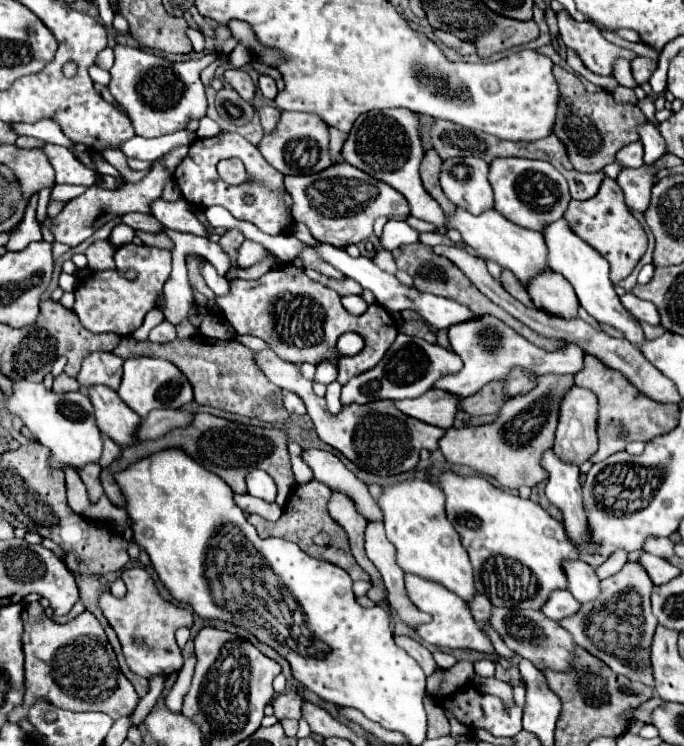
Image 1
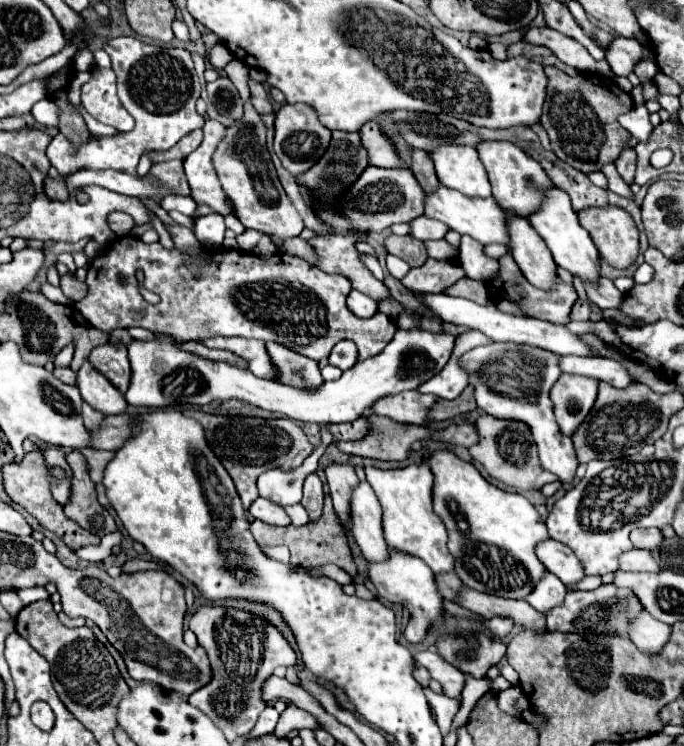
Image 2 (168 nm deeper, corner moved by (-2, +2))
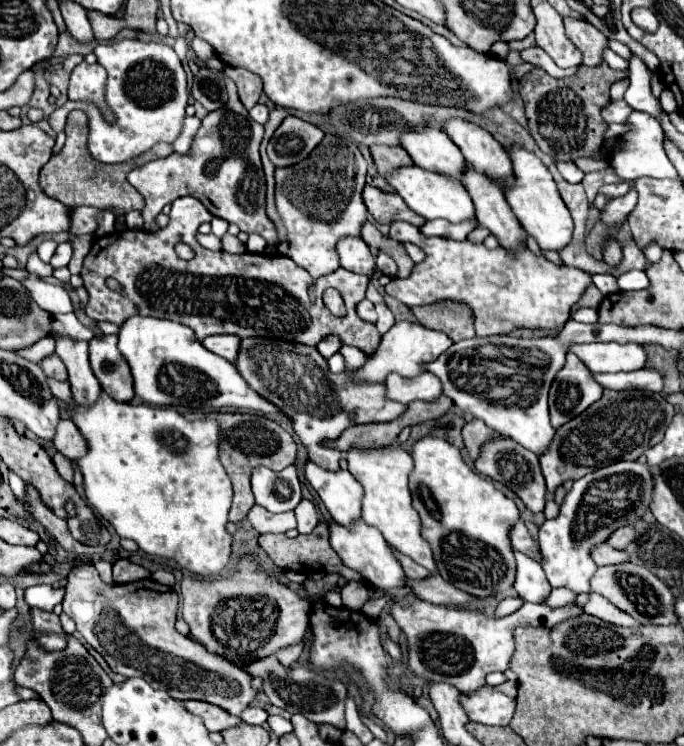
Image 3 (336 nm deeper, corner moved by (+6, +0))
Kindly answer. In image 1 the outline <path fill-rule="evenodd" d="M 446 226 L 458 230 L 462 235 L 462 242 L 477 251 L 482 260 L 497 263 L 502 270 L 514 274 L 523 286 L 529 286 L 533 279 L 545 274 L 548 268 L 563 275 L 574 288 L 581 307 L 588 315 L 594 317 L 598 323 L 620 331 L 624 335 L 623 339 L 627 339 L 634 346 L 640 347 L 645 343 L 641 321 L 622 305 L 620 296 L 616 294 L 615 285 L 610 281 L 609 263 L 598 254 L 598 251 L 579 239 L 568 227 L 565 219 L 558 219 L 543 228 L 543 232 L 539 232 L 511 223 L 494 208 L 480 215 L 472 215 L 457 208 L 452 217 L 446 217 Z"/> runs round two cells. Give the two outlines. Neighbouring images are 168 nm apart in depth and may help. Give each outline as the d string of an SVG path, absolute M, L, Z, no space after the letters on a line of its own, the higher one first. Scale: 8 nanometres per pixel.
M457 208L452 217L446 217L446 226L458 230L462 235L462 242L477 251L482 260L497 263L502 270L514 274L523 286L529 286L533 279L538 278L538 275L545 274L549 268L549 251L543 232L519 227L519 225L505 219L494 208L480 215L472 215L468 211Z
M563 218L543 228L543 235L548 245L549 269L563 275L564 279L572 285L581 307L587 311L588 315L594 317L598 323L609 325L616 331L620 331L624 335L623 339L627 339L634 346L640 347L645 343L641 321L627 311L620 301L620 296L616 294L615 285L609 278L609 263L606 259L579 239Z

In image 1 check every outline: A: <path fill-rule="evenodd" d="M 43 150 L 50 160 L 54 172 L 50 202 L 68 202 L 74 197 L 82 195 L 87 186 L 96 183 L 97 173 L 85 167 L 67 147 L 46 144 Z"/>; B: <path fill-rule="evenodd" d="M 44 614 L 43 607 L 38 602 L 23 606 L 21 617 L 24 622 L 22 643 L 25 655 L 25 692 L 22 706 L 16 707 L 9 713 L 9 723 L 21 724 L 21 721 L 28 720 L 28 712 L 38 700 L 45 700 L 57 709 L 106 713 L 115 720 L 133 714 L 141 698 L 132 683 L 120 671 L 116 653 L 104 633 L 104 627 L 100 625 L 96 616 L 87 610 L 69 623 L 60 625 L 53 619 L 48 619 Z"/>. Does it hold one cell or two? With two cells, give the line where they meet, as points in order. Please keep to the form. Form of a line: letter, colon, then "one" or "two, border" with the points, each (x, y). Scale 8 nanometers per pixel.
A: two, border (54, 183), (70, 184), (86, 186)
B: one

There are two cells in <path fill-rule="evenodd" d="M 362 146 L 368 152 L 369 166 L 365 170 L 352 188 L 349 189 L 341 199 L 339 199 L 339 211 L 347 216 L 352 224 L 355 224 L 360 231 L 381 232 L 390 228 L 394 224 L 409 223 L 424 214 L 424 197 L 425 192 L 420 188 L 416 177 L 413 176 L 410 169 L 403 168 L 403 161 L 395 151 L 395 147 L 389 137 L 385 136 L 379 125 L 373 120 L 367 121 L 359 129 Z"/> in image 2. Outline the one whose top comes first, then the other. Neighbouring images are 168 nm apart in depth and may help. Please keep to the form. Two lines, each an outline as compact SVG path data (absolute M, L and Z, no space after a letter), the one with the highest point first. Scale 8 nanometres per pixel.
M373 120L367 121L359 129L362 146L368 152L369 166L403 168L403 161L395 151L389 137L385 136L379 125Z
M368 166L355 185L339 199L339 211L360 231L381 232L394 224L409 223L424 214L425 192L406 168Z

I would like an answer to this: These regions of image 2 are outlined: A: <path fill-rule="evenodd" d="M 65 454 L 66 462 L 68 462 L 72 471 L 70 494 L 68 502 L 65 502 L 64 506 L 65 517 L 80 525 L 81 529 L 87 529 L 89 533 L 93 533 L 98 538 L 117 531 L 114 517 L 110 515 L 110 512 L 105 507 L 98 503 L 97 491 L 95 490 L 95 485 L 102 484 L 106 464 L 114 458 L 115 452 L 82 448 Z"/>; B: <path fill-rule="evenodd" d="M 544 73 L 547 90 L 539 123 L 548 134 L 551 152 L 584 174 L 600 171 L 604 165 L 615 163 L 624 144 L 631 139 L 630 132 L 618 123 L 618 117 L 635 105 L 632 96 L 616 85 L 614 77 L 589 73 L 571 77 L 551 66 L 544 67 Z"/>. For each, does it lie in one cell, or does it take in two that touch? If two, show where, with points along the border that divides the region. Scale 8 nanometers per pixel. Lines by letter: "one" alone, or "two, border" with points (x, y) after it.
A: two, border (79, 450), (86, 465), (87, 474), (95, 484)
B: one

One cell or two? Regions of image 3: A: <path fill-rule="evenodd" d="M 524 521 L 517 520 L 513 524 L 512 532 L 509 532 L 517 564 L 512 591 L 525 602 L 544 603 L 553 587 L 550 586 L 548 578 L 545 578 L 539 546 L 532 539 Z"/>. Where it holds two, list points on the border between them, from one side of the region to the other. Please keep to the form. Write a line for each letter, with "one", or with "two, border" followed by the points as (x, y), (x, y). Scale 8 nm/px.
A: two, border (514, 550), (518, 550), (540, 562)

